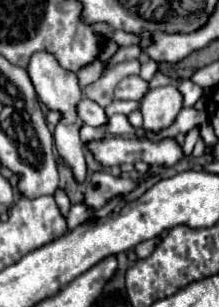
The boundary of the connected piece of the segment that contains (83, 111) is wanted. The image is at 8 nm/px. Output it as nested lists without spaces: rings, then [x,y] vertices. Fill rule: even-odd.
[[[83,97],[79,103],[77,103],[77,117],[79,121],[87,123],[87,125],[103,125],[107,123],[107,117],[105,117],[105,111],[103,107],[99,107],[95,101]]]

